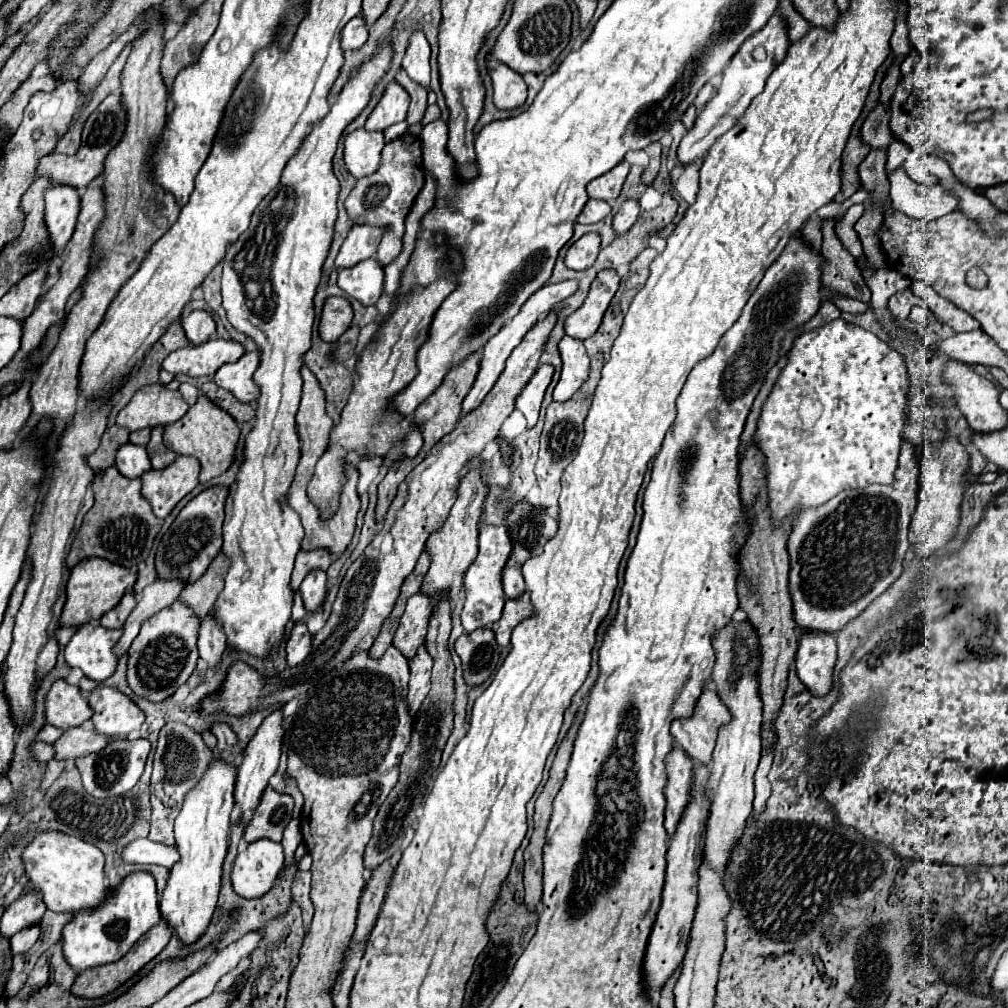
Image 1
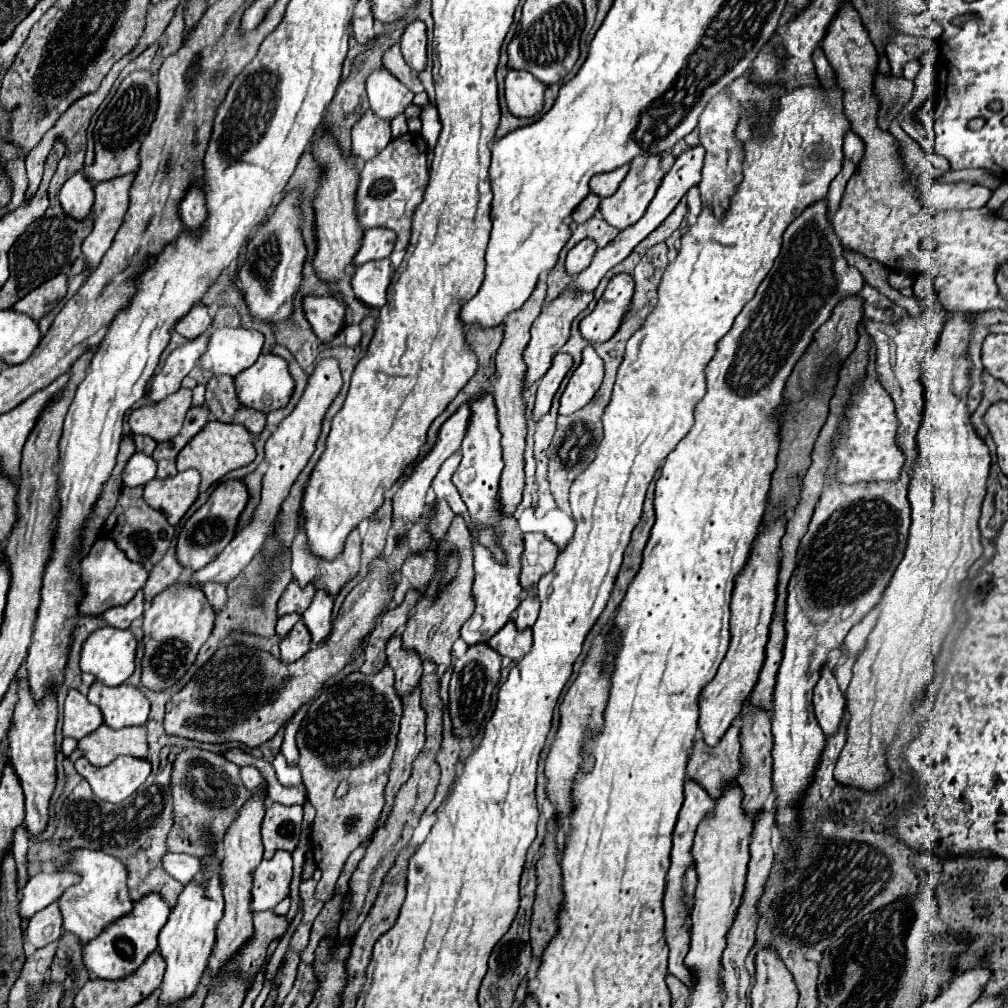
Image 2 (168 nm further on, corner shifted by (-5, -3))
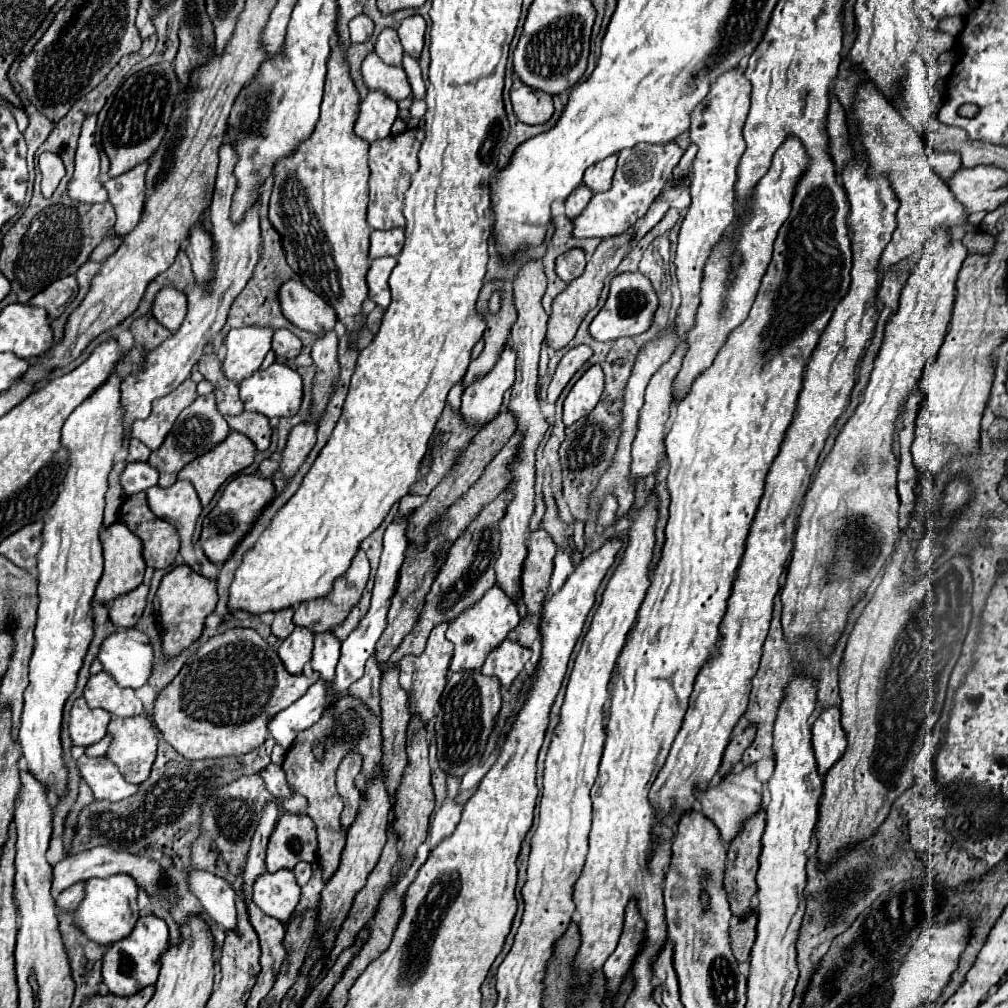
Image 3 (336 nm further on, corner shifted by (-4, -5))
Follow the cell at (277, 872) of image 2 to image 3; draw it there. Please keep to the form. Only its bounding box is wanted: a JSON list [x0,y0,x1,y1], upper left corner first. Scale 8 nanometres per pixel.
[253,870,301,922]

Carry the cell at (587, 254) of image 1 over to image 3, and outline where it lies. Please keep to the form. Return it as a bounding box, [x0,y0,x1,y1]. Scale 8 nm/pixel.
[557,248,585,282]

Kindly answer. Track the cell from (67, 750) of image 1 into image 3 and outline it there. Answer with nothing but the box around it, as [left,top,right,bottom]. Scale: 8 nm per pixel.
[107,716,157,784]

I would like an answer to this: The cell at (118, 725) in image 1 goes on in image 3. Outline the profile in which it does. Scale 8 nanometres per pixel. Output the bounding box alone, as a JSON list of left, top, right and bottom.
[83,672,143,718]

